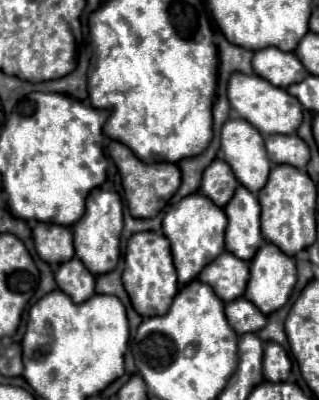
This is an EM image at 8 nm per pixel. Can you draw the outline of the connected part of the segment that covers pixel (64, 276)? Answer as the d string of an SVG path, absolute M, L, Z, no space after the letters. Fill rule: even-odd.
M71 258L63 262L55 272L57 286L73 298L73 302L85 302L95 294L95 276L79 262L79 258Z

